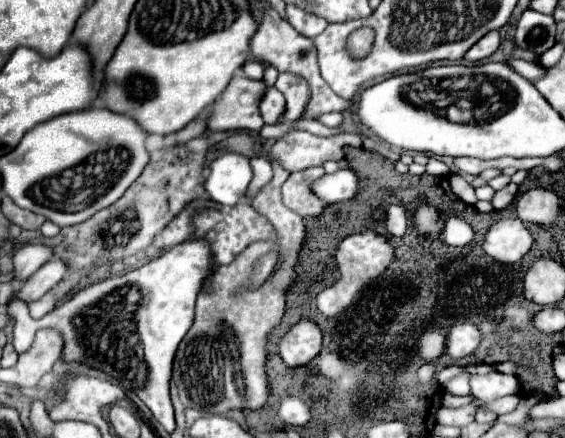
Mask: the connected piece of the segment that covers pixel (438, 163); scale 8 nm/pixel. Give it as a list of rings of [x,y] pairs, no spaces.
[[[432,156],[430,162],[426,164],[426,172],[432,174],[432,176],[448,176],[450,174],[450,168],[442,160],[438,160],[438,158]]]

